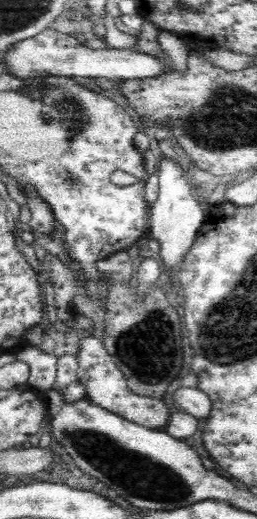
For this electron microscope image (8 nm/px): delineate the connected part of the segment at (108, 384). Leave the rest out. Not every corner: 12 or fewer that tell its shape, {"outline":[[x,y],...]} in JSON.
{"outline":[[102,339],[78,340],[77,378],[92,404],[144,428],[171,416],[135,395]]}

